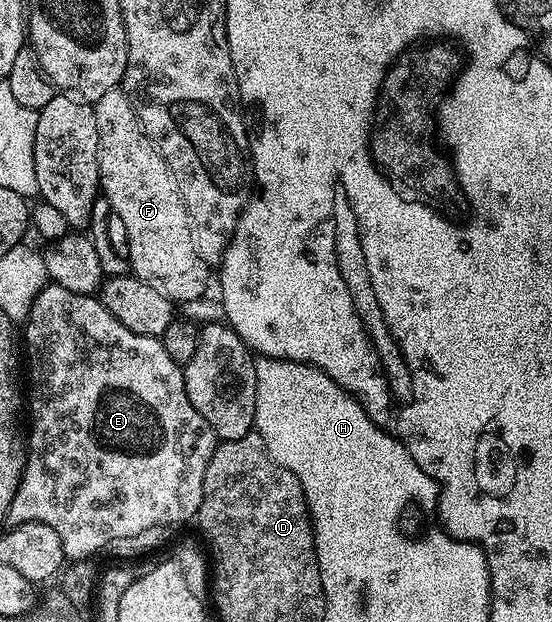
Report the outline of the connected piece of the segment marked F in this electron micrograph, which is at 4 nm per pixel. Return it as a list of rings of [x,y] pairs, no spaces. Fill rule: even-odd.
[[[120,87],[107,91],[107,95],[92,102],[92,106],[95,127],[99,131],[97,162],[101,172],[100,192],[104,200],[108,201],[112,216],[116,220],[118,217],[122,227],[125,228],[125,241],[129,244],[127,256],[132,276],[147,283],[147,287],[155,287],[159,295],[168,297],[174,303],[199,300],[209,285],[211,269],[199,255],[199,251],[195,251],[187,211],[183,207],[183,199],[179,195],[176,183],[173,182],[173,176],[167,163],[157,152],[152,139],[145,134],[140,119],[135,115],[127,95]]]

